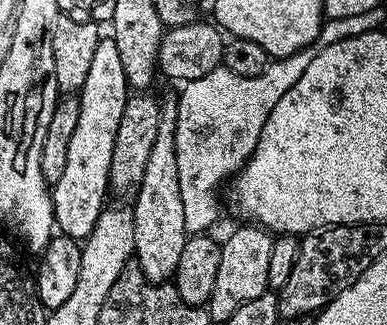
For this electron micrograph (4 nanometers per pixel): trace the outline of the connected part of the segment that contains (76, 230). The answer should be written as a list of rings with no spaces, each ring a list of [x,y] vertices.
[[[113,38],[99,39],[96,54],[92,58],[92,66],[88,69],[88,78],[84,78],[84,86],[78,96],[80,119],[76,121],[72,142],[68,142],[68,162],[64,165],[64,175],[52,186],[54,223],[61,235],[71,236],[73,240],[81,242],[88,234],[92,234],[96,226],[96,218],[100,218],[103,207],[107,203],[106,192],[108,193],[110,188],[112,145],[116,143],[116,130],[120,127],[120,114],[124,114],[127,95],[124,66],[120,66],[120,54],[116,51],[116,42]]]

